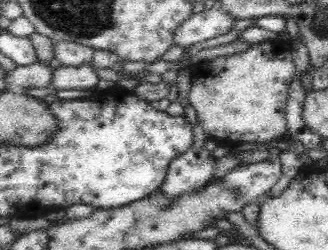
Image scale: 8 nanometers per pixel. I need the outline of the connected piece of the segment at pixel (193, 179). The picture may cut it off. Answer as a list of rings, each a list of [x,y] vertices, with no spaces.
[[[188,104],[182,111],[188,121],[193,135],[193,144],[188,151],[171,159],[167,165],[167,173],[163,177],[162,195],[180,197],[186,192],[203,187],[213,173],[214,163],[208,157],[203,143],[209,136],[198,125],[198,116]]]

